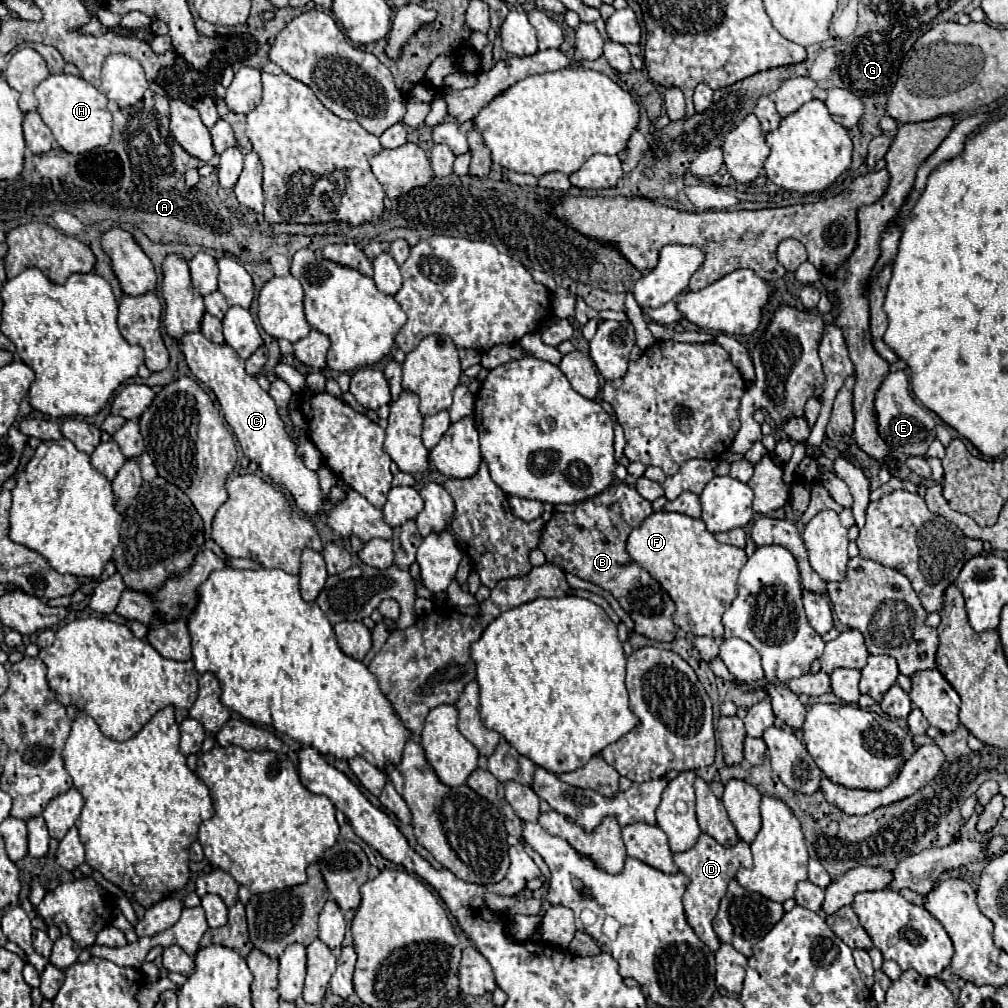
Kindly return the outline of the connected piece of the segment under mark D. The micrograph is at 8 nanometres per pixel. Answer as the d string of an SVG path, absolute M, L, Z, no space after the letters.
M702 833L698 843L692 849L688 849L684 853L674 853L674 863L690 879L690 885L686 887L686 893L682 899L686 921L694 929L694 933L716 953L722 943L716 937L716 933L712 931L712 919L716 917L720 899L726 895L728 883L736 877L736 871L740 867L752 867L750 845L744 841L738 841L734 847L722 847L710 835Z

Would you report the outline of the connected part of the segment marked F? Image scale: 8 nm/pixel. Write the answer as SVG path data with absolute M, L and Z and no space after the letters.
M660 511L632 529L626 541L626 553L670 595L676 605L674 623L682 631L720 639L724 633L720 619L736 597L736 579L748 561L744 549L718 543L714 535L706 531L702 519Z

